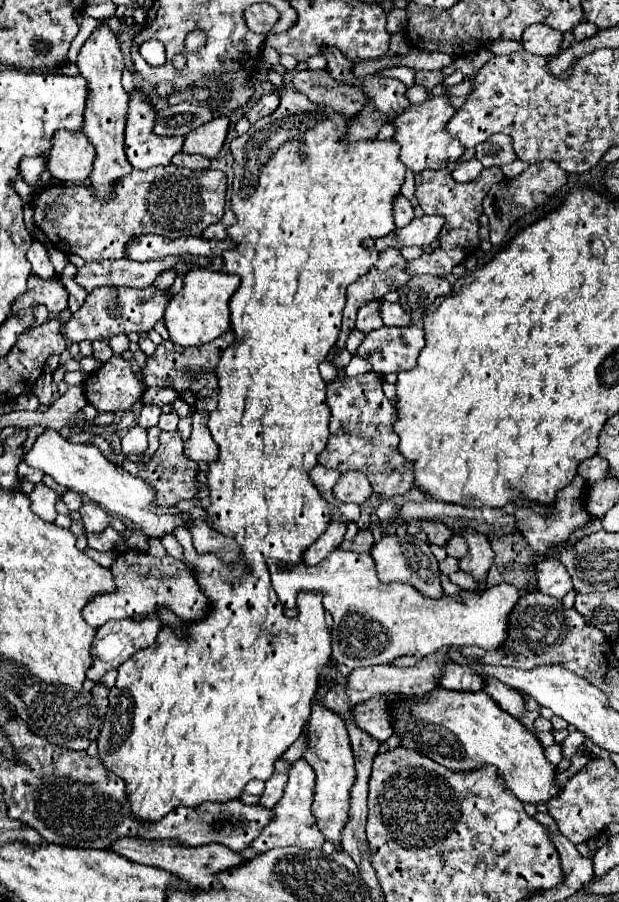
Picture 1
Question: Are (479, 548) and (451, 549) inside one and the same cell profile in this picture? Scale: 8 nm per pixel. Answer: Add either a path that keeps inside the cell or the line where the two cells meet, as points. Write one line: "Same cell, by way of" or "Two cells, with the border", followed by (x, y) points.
Two cells, with the border (459, 561), (462, 558), (464, 558), (464, 556), (467, 556), (469, 552), (469, 546), (466, 542), (465, 536)

